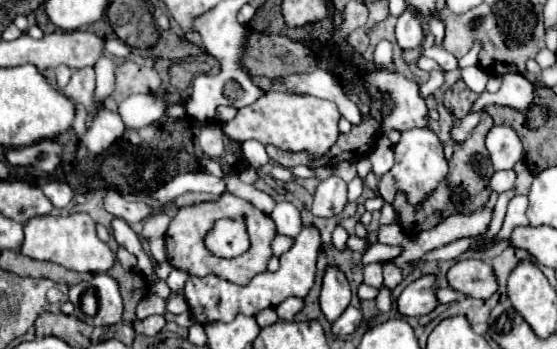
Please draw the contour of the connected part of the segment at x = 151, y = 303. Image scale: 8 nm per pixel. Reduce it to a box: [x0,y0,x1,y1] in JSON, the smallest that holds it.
[136,294,165,320]

